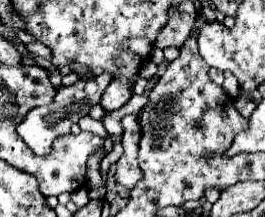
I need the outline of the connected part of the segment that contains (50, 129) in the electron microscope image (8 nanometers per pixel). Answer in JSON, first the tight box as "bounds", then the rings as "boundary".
{"bounds":[16,74,110,156],"boundary":[[[100,74],[96,80],[78,80],[72,86],[60,86],[56,92],[56,98],[52,104],[42,106],[42,108],[32,108],[26,118],[16,126],[16,132],[22,136],[22,140],[40,156],[46,156],[52,148],[52,142],[62,136],[68,134],[72,124],[76,124],[82,116],[88,114],[88,110],[100,102],[100,96],[104,92],[104,88],[110,84],[110,74]]]}

